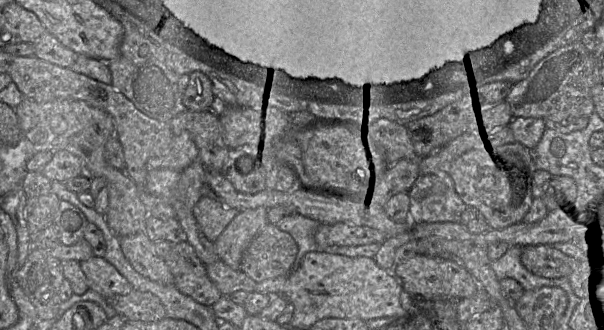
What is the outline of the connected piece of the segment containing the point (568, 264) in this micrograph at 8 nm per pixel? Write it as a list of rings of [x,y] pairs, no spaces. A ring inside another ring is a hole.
[[[535,245],[522,247],[521,262],[531,273],[549,279],[568,278],[578,267],[585,263],[578,263],[574,258],[565,255],[552,245]]]

